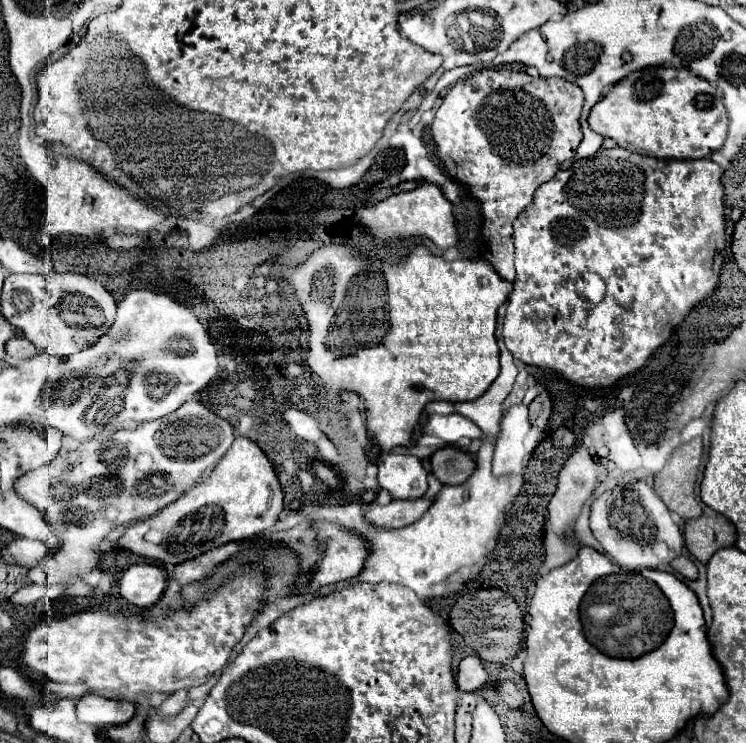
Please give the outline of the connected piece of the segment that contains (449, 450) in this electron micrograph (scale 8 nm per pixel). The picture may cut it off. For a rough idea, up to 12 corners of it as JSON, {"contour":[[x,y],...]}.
{"contour":[[459,447],[433,453],[443,485],[459,485],[475,471],[475,457]]}

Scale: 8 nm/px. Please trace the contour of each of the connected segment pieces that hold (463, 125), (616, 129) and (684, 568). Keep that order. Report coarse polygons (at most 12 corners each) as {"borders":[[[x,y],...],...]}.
{"borders":[[[483,69],[431,133],[514,281],[513,221],[583,139],[583,91]],[[687,69],[619,81],[589,125],[657,159],[725,143],[723,93]],[[685,555],[673,559],[671,567],[685,579],[697,579],[697,567]]]}

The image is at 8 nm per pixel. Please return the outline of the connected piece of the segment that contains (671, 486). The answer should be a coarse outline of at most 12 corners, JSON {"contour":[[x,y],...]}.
{"contour":[[703,439],[671,453],[655,491],[683,519],[703,513],[695,481]]}

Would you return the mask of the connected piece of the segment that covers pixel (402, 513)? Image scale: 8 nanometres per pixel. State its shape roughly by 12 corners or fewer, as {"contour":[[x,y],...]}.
{"contour":[[431,497],[373,505],[367,519],[379,527],[417,521]]}

